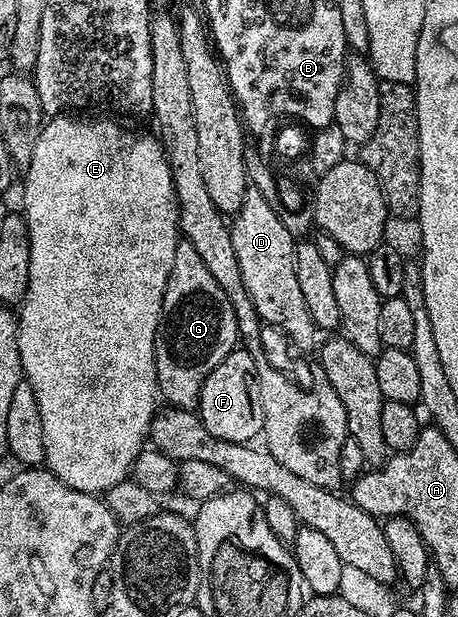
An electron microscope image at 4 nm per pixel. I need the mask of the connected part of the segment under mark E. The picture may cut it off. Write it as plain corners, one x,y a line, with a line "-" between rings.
67,113
48,118
37,137
37,145
33,145
33,157
25,169
27,180
23,183
23,208
21,208
21,214
27,220
27,228
29,229
29,289
25,293
21,306
18,308
17,318
19,320
19,348
21,349
23,374
25,381
33,389
33,393
37,397
37,405
41,409
41,429
45,437
45,457
43,458
43,463
46,470
53,472
58,479
65,481
65,485
69,485
81,493
99,495
107,492
117,485
118,482
125,482
129,479
134,462
137,461
138,455
144,451
145,444
148,442
151,434
151,422
157,414
155,399
158,400
160,398
157,365
155,364
155,338
159,328
159,318
163,312
165,285
169,281
169,269
173,269
173,256
177,253
177,245
181,242
181,232
179,230
179,202
177,201
177,193
173,185
173,173
167,160
164,144
154,134
152,134
153,136
142,135
139,131
130,131
129,128
122,127
121,124
114,123
111,119
87,118
91,117
72,117

